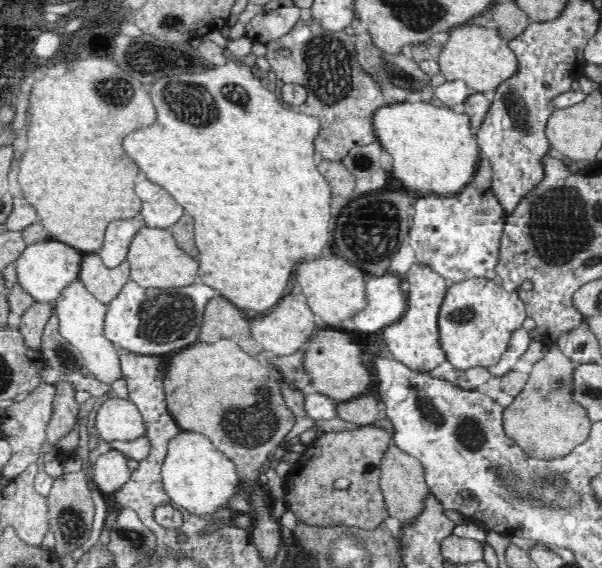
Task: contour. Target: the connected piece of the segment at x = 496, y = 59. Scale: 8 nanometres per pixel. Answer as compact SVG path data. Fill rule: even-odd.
M473 23L455 25L449 30L449 41L443 45L438 61L440 72L446 80L465 81L469 93L484 92L496 88L499 81L505 81L516 73L516 57L507 47L498 30L477 27Z

